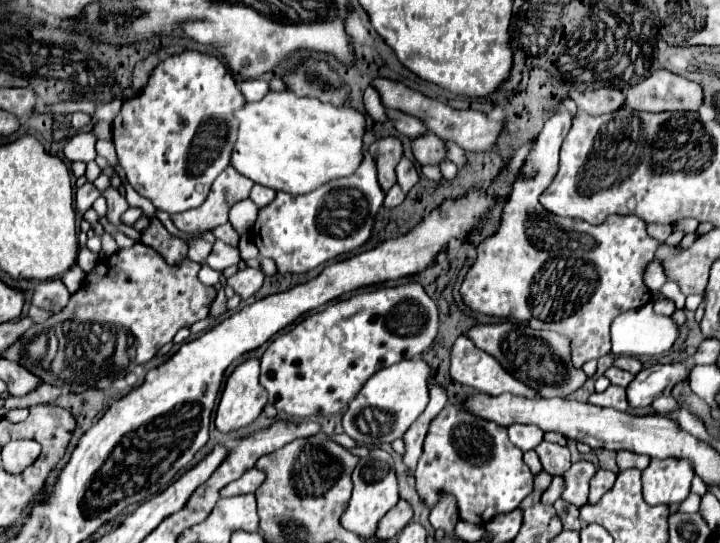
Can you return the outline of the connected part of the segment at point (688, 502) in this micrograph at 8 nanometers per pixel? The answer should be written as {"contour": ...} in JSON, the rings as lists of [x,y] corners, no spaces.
{"contour":[[[690,493],[686,500],[680,504],[679,512],[695,513],[699,510],[701,497],[697,494]]]}

